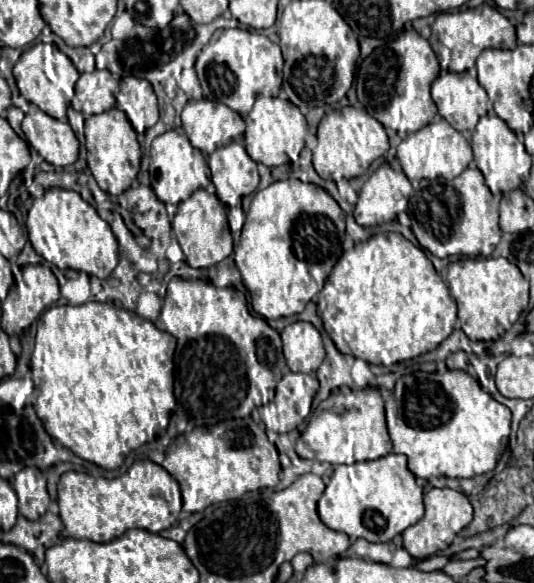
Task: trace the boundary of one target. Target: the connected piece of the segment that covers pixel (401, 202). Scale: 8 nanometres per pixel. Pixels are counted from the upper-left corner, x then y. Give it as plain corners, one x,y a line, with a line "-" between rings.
389,164
378,167
360,189
360,199
354,207
354,219
362,227
374,227
396,219
398,214
407,210
409,200
404,195
412,195
412,185
401,170
392,169

